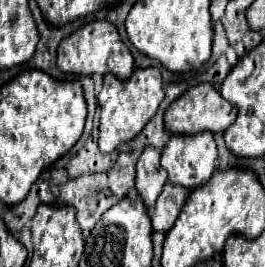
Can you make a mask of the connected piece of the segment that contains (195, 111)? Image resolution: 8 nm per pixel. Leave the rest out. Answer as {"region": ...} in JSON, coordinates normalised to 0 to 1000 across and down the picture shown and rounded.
{"region":[[[762,307],[747,322],[709,330],[672,375],[642,390],[642,404],[619,427],[619,464],[634,494],[664,494],[664,502],[740,502],[770,487],[845,494],[891,449],[891,434],[898,434],[898,404],[853,382],[792,307]]]}

